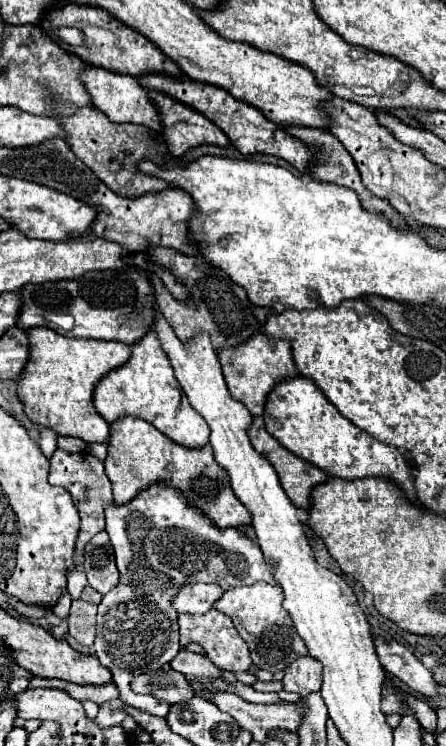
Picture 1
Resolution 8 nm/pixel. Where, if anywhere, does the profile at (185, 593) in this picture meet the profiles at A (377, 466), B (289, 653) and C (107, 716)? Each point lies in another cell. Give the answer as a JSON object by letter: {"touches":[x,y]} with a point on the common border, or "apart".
{"A":"apart","B":{"touches":[217,599]},"C":"apart"}

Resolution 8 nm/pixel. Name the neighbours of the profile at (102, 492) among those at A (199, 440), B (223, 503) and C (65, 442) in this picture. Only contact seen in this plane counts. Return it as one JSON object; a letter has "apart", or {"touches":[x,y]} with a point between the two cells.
{"A":"apart","B":{"touches":[109,480]},"C":{"touches":[70,451]}}

